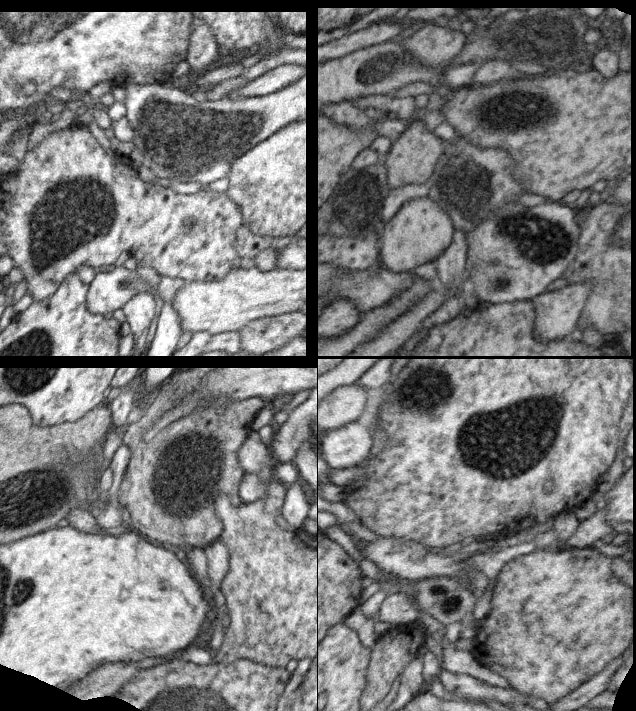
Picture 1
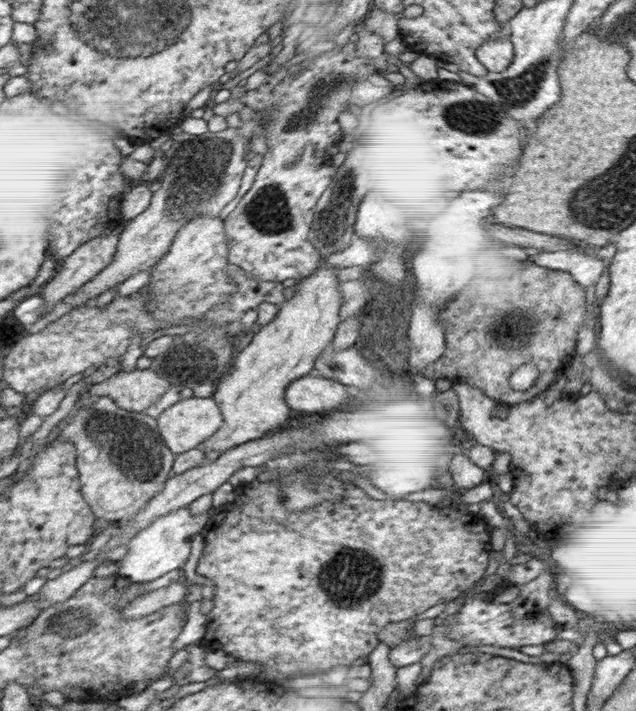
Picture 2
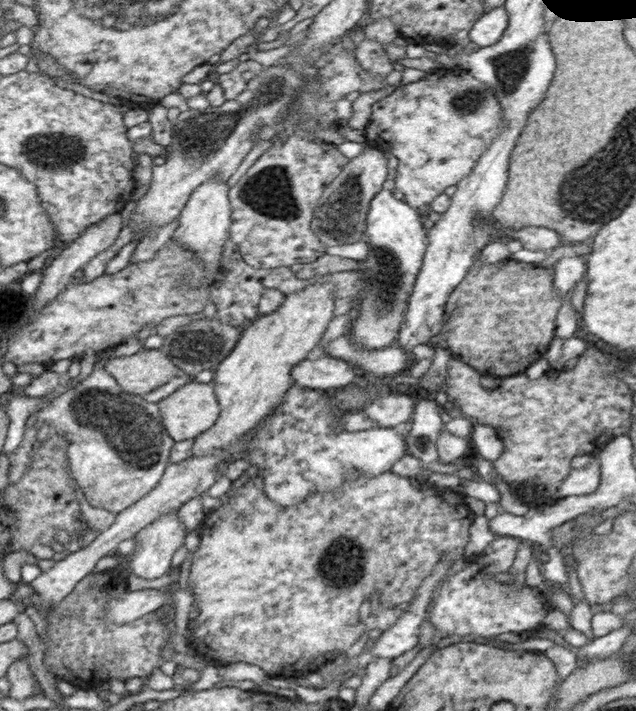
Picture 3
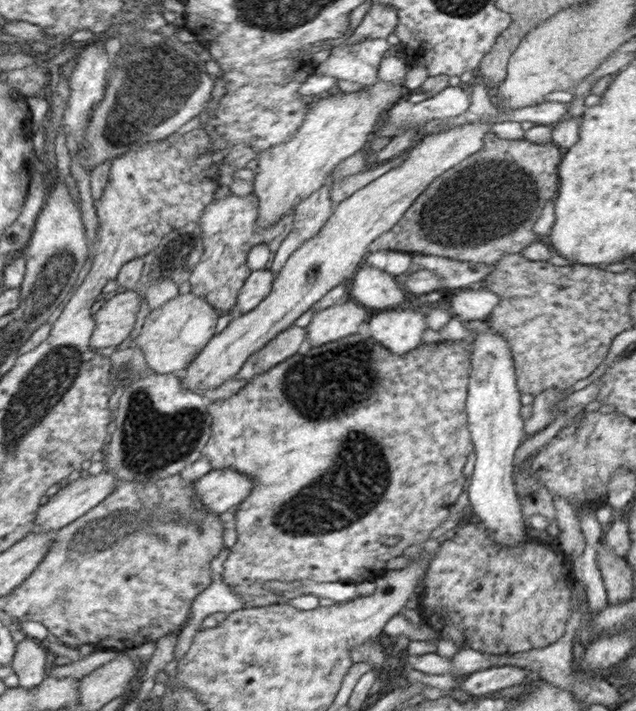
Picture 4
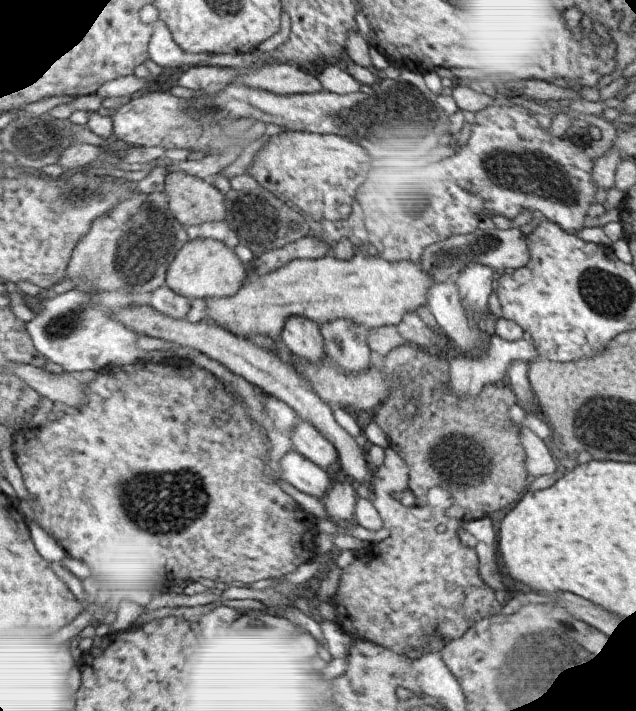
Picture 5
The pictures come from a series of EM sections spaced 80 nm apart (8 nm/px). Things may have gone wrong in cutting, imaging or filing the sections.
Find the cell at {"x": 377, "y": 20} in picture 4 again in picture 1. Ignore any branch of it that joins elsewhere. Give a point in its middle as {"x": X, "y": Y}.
{"x": 108, "y": 293}

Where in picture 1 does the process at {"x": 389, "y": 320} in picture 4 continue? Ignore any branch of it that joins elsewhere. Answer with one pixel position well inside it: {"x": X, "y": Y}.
{"x": 348, "y": 446}

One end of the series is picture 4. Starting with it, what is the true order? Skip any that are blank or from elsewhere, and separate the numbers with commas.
4, 1, 5, 2, 3

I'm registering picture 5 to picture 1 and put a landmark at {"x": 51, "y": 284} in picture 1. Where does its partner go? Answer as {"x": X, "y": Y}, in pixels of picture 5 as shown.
{"x": 571, "y": 229}

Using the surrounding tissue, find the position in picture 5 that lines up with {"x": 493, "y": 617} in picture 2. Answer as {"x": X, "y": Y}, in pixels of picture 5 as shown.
{"x": 224, "y": 616}

